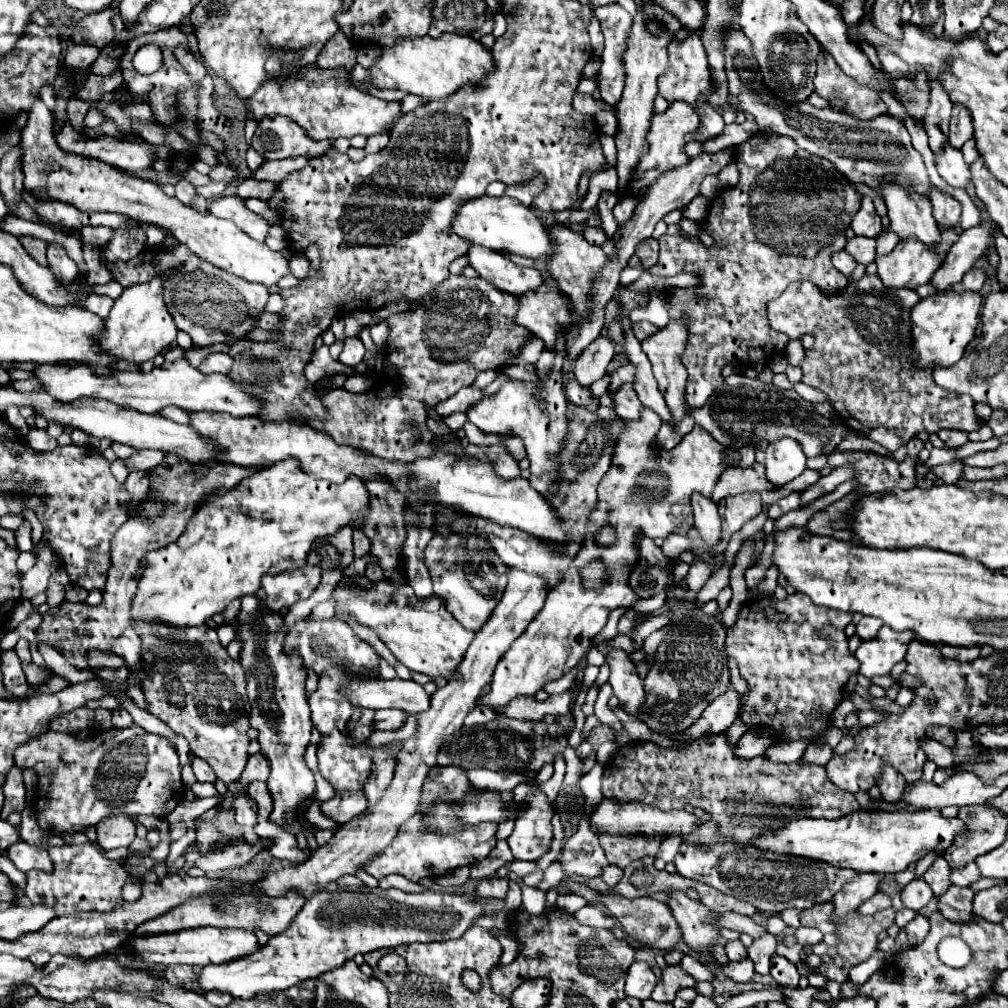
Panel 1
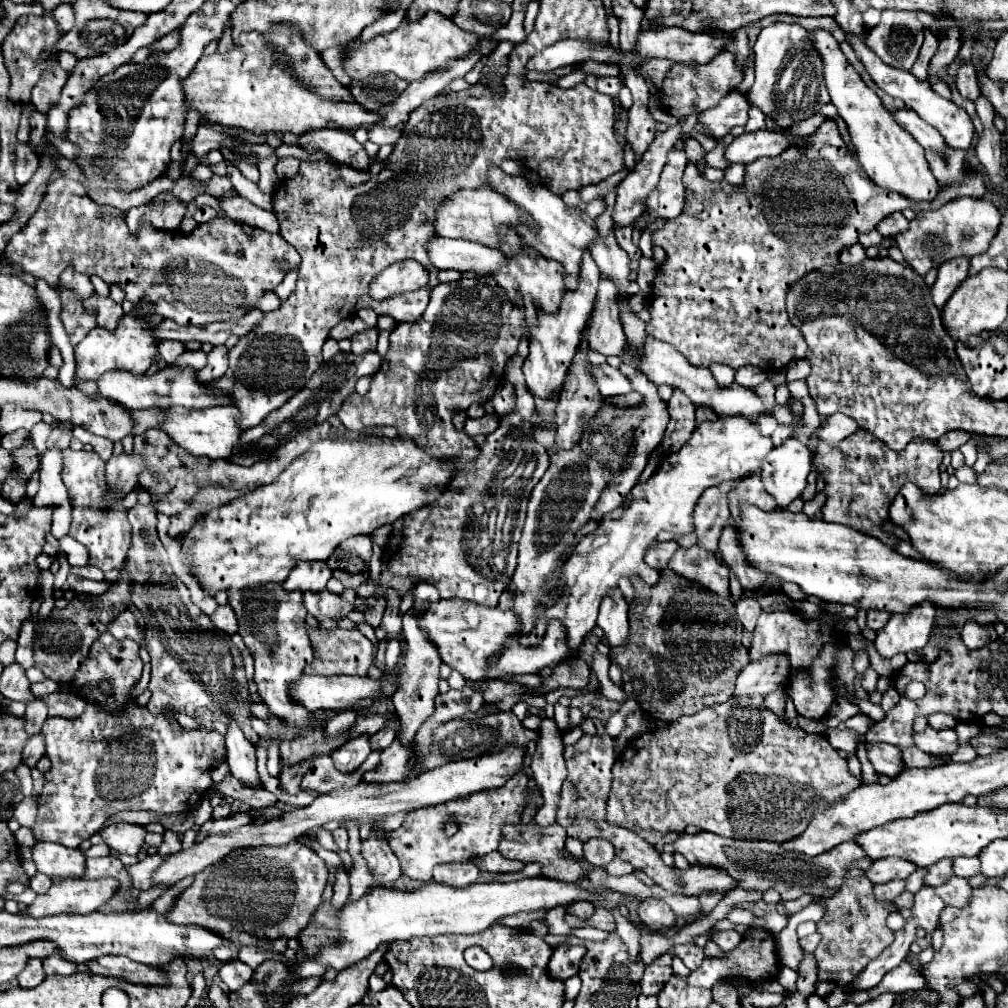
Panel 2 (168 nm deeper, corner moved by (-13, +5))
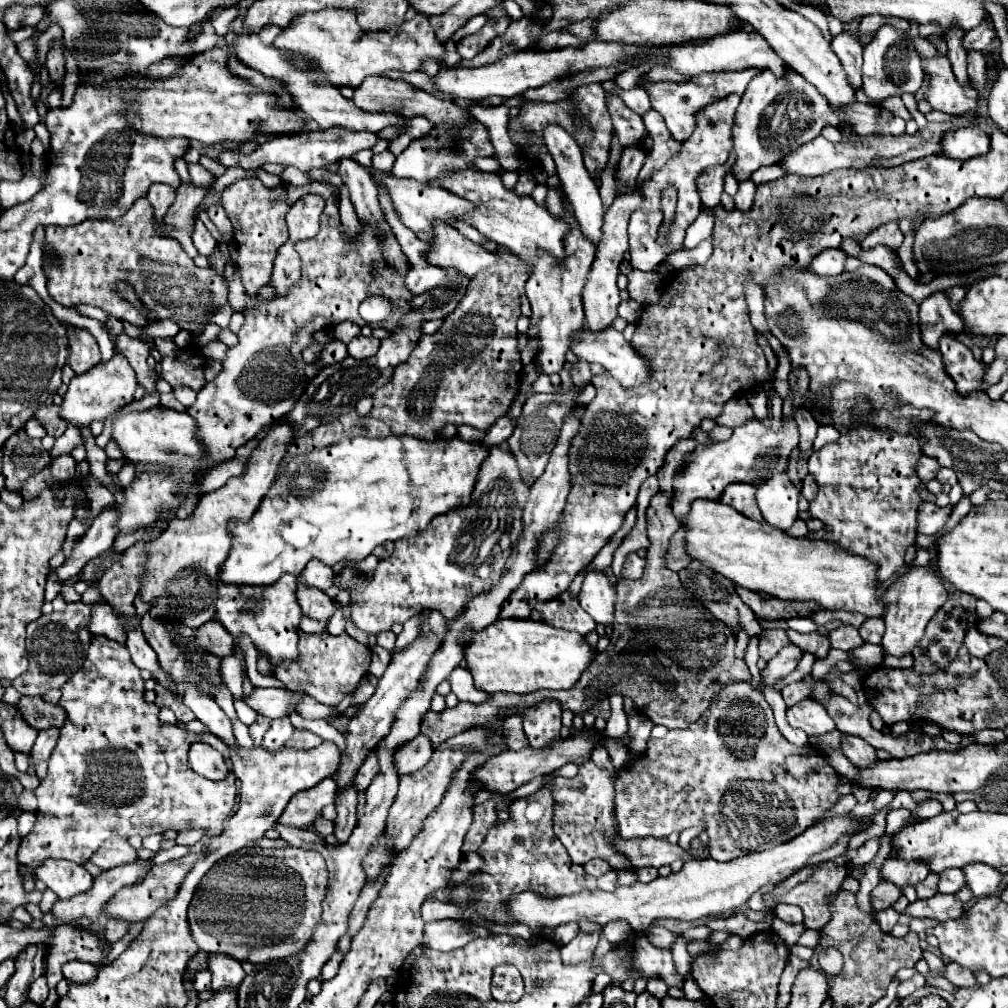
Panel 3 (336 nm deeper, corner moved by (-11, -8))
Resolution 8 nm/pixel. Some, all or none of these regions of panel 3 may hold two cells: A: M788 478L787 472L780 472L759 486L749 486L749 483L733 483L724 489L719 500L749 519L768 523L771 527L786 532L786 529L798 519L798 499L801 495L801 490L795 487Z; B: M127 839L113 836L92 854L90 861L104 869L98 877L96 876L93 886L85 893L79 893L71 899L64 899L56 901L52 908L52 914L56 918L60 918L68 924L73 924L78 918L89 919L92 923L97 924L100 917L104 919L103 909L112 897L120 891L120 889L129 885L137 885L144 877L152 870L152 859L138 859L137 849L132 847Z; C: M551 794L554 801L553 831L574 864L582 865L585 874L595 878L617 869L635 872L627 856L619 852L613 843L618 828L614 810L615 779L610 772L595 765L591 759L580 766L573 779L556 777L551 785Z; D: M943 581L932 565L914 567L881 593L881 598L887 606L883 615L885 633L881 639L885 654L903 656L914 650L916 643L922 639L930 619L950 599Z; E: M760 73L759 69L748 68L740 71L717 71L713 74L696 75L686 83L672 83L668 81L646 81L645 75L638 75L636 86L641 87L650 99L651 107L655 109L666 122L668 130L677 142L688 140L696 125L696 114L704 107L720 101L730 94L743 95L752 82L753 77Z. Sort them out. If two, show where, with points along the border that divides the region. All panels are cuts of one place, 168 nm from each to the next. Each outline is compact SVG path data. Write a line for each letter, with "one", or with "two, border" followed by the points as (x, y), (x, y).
A: two, border (757, 486), (755, 499), (763, 521)
B: two, border (137, 859), (120, 864), (104, 870)
C: two, border (582, 865), (593, 858), (602, 858), (611, 869)
D: one
E: one

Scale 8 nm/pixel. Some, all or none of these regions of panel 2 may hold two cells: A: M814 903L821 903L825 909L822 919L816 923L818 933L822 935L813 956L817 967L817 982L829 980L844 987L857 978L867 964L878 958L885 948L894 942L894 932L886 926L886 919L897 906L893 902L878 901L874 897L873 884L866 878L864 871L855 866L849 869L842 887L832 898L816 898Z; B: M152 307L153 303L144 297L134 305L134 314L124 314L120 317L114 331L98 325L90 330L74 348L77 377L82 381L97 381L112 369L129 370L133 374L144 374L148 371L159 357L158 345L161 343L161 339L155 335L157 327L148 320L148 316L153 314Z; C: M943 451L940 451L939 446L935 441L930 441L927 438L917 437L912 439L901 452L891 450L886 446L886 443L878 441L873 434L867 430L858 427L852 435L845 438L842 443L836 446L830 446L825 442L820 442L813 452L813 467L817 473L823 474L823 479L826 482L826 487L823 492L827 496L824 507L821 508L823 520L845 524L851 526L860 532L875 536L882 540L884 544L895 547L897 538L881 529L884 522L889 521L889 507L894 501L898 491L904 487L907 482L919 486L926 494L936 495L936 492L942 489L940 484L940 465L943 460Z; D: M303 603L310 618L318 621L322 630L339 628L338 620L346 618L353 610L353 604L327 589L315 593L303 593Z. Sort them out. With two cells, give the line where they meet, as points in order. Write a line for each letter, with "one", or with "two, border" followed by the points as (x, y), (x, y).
A: one
B: one
C: one
D: one

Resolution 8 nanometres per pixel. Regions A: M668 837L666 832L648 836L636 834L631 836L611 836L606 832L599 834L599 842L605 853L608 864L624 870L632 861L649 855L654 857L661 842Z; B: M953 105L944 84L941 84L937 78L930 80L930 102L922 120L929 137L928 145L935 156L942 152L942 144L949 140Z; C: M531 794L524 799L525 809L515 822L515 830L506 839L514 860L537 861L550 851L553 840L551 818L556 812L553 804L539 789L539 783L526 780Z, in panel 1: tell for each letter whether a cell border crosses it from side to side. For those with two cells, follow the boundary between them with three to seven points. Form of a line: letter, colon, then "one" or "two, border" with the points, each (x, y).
A: one
B: one
C: one

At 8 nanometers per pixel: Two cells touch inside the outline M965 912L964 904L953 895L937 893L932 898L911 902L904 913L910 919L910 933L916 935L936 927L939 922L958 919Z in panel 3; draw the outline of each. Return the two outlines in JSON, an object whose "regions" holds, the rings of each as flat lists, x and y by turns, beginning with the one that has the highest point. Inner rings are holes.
{"regions":[[[941,893,933,895,930,899,917,899,911,902,904,911,910,919,927,918,939,922,958,919,964,912,964,904,955,894]],[[919,918,919,919,912,919,909,923,909,930,910,933,916,935,920,932,926,932,928,929,936,927,939,921,935,921,934,919,927,919,927,918]]]}

